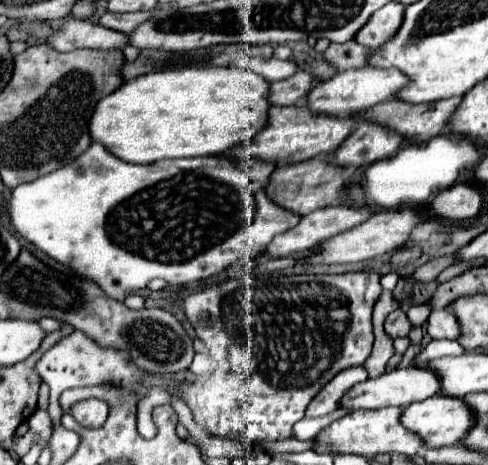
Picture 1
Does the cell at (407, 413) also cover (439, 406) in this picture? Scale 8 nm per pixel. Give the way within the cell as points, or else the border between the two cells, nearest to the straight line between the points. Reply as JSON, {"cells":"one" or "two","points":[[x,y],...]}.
{"cells":"one","points":[[423,408]]}

